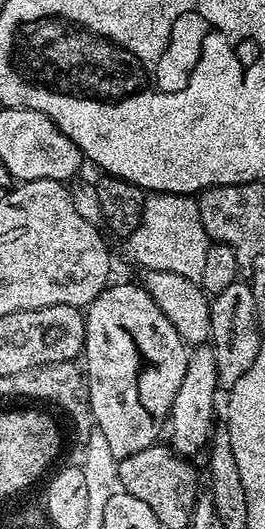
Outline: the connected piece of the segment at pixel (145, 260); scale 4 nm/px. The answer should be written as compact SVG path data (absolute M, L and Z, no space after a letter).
M151 193L142 202L142 218L140 223L136 227L136 231L129 234L128 241L130 241L130 257L138 265L143 265L143 270L157 271L160 273L172 272L172 273L184 273L187 275L201 275L204 271L204 255L208 255L208 247L210 246L211 239L209 235L204 231L204 227L200 223L200 211L198 210L198 202L193 196L184 193Z

